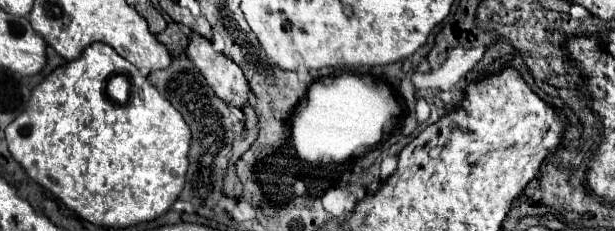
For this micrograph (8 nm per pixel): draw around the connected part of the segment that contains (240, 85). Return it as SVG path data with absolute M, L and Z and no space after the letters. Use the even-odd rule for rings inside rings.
M191 33L185 55L203 73L217 97L225 99L225 103L235 105L239 109L247 103L249 85L241 67L227 55L215 51L209 39Z

